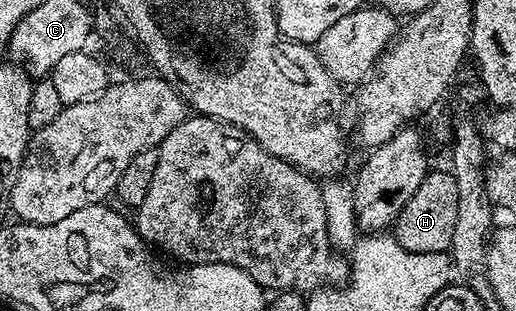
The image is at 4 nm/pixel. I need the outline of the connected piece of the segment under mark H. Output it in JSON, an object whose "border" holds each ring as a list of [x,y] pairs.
{"border":[[[429,169],[428,175],[418,184],[418,190],[394,223],[394,237],[407,252],[442,253],[452,249],[454,220],[458,220],[458,184],[447,169]]]}

